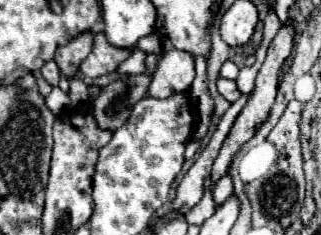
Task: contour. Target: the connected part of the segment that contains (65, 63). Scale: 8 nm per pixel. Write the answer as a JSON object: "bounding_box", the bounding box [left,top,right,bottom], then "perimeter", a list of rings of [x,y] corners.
{"bounding_box":[53,34,93,80],"perimeter":[[[81,34],[81,36],[73,38],[69,44],[57,48],[53,60],[67,80],[71,80],[75,76],[81,62],[91,52],[91,48],[93,48],[93,34]]]}

